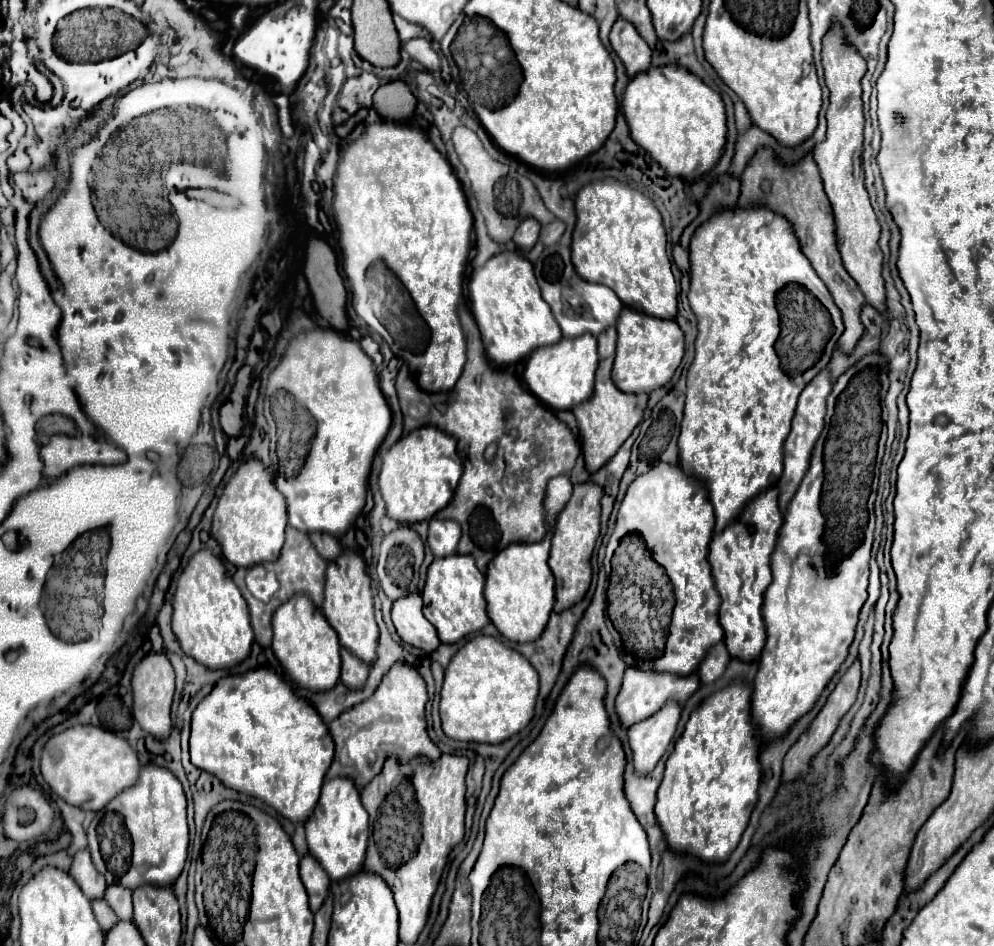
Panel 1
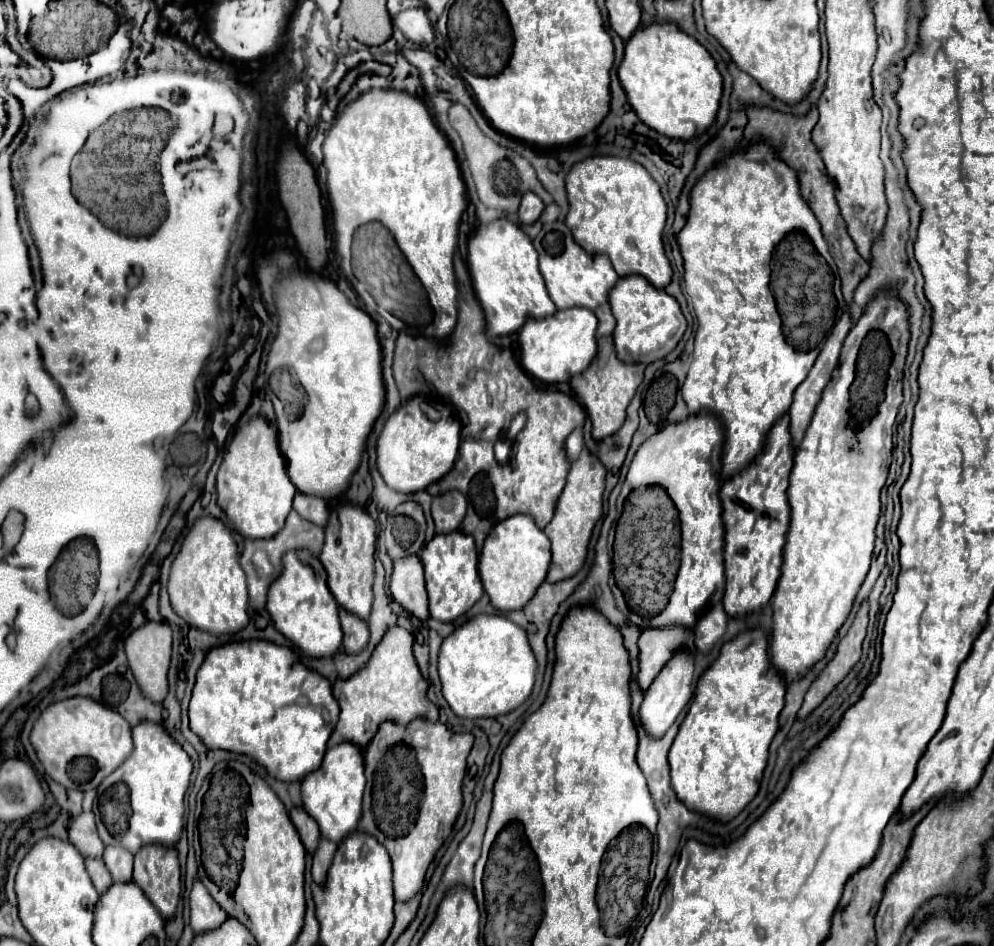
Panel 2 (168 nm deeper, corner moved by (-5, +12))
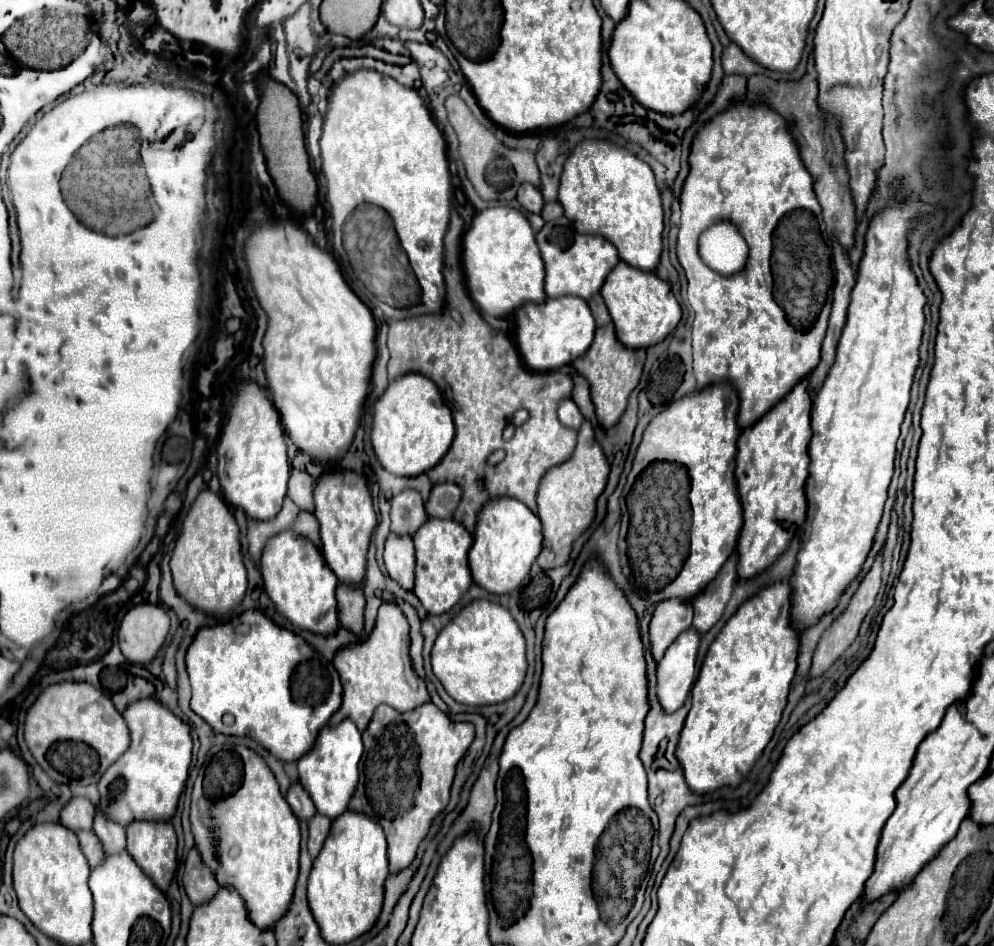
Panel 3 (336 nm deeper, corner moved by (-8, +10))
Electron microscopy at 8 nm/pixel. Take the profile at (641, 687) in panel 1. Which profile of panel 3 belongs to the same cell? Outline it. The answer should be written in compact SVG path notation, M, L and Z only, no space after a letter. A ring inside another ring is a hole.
M671 598L669 602L659 602L649 624L651 634L651 652L653 658L659 662L669 648L669 644L687 628L691 628L693 608L691 602L677 602Z

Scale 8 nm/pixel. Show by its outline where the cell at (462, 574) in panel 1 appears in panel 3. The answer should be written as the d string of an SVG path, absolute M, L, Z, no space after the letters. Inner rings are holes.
M427 518L425 526L413 536L415 542L415 586L413 594L421 600L429 614L449 612L467 592L473 578L467 564L467 552L473 542L473 536L455 520Z

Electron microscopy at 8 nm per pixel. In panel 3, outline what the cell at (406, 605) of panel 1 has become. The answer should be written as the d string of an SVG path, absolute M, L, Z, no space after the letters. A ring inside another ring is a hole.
M387 534L383 560L389 576L399 582L405 590L413 590L413 574L415 574L415 548L409 534Z

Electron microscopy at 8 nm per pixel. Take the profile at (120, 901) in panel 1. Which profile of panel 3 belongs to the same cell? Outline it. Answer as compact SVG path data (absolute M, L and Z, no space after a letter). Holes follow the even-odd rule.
M97 810L97 818L93 818L93 830L103 842L107 854L119 854L125 850L125 828L117 826L117 822L109 822L101 810Z

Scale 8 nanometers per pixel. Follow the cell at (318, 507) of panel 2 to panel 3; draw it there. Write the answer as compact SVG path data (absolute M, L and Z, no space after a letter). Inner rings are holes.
M291 468L291 476L289 476L289 484L287 484L287 496L299 508L313 512L313 478L303 470Z

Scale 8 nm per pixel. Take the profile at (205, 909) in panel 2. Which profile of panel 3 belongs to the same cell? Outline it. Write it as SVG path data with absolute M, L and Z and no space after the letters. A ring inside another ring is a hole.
M193 846L185 860L185 872L183 872L183 886L193 904L207 902L219 888L213 872L203 864L197 848Z

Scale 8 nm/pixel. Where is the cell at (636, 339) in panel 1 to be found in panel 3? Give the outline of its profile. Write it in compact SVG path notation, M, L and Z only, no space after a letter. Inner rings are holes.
M619 260L617 270L605 278L601 296L613 318L617 340L629 348L649 348L661 342L681 320L681 306L675 300L671 286L653 272L641 272L623 260Z

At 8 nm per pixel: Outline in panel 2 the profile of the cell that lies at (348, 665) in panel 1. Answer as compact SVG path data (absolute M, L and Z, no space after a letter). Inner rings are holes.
M340 610L340 622L342 622L342 632L344 632L344 640L342 640L344 652L346 654L362 652L370 640L368 624L364 620L358 620L350 612L344 612L344 610Z

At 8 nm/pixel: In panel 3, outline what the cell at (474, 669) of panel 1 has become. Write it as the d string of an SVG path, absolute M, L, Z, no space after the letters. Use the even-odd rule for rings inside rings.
M473 600L437 634L431 664L445 692L457 702L469 706L497 704L515 696L523 684L527 672L525 638L507 608L489 600Z

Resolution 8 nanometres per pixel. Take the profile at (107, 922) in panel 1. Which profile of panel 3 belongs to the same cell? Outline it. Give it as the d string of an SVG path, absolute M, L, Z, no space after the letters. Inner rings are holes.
M81 830L81 834L77 834L77 838L79 838L81 850L83 850L85 858L89 860L89 864L97 866L105 858L105 852L103 852L103 846L101 846L99 838L95 836L95 832L93 830Z

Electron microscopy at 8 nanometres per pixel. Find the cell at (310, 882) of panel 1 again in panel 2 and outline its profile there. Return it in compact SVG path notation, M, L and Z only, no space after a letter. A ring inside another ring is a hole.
M302 808L290 810L290 818L292 818L292 822L294 822L294 826L296 826L298 834L300 834L300 840L306 846L306 850L310 854L314 854L316 852L316 846L320 844L320 830L318 830L316 820L310 818Z

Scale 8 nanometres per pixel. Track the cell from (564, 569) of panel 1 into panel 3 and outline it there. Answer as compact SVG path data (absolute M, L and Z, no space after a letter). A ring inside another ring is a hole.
M583 420L575 452L565 462L547 470L545 478L541 478L541 486L537 492L537 506L539 506L537 516L541 518L543 526L543 550L537 558L541 570L563 566L569 560L573 540L577 540L577 536L585 532L593 522L595 502L607 484L607 476L609 476L609 462L599 442L595 440L591 422Z

